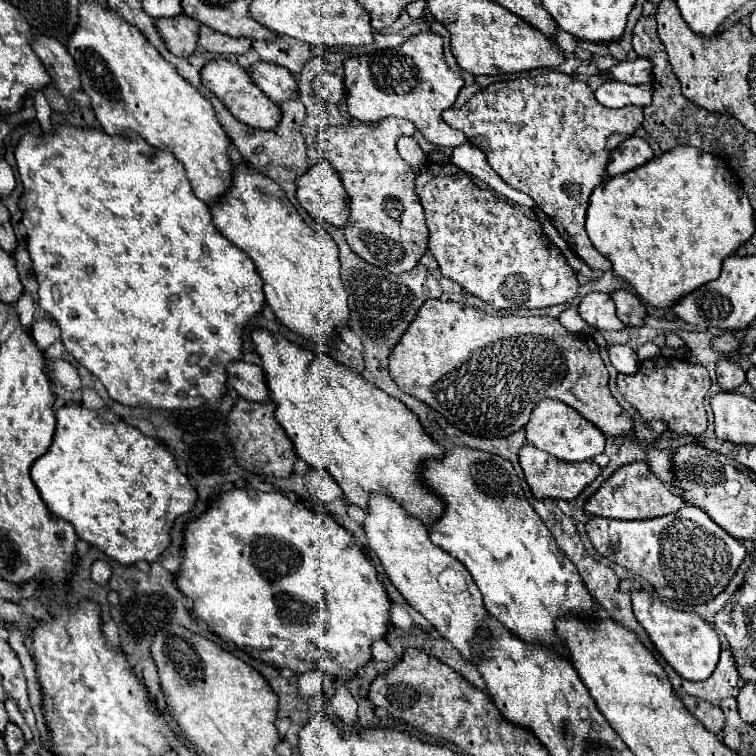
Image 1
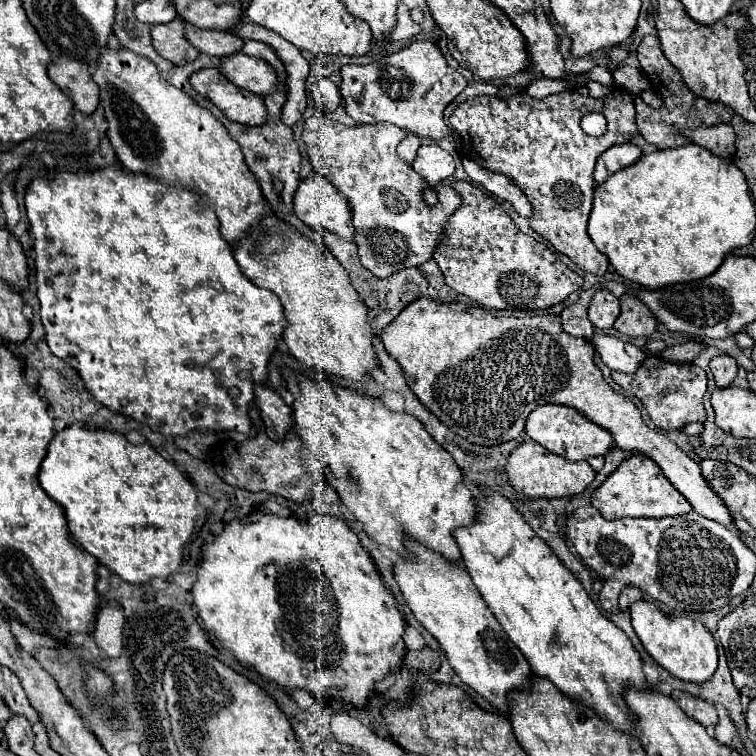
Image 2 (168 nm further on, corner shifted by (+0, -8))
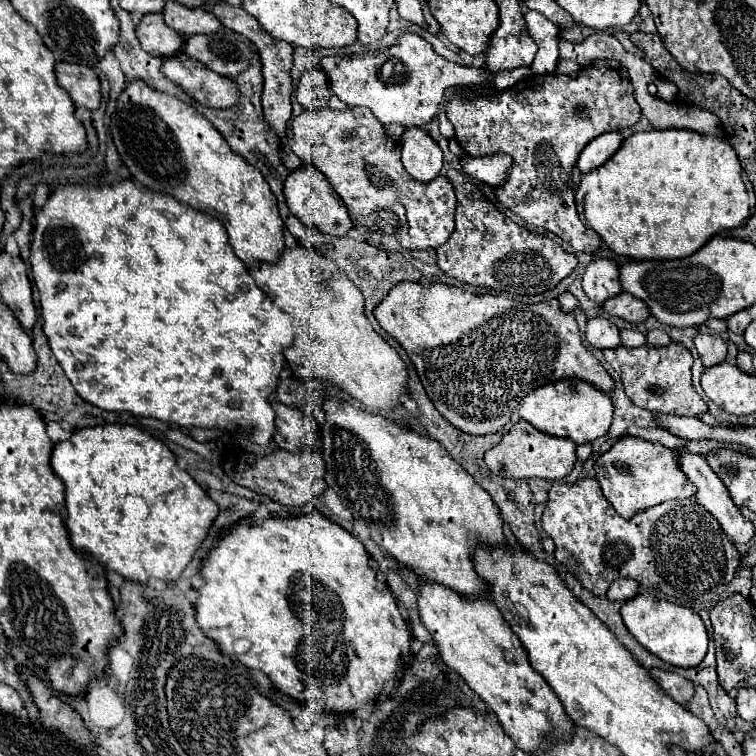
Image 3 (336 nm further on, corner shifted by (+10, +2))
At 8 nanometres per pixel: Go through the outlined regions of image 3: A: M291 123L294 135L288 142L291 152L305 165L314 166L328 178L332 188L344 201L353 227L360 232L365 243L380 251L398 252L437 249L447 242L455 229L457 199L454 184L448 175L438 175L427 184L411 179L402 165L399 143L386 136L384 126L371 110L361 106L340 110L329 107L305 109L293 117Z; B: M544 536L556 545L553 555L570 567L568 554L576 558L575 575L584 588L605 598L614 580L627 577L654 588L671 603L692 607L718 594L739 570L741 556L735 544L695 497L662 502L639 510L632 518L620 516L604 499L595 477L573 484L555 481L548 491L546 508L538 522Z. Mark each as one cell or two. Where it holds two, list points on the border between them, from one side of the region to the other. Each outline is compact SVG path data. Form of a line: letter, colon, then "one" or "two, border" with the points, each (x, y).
A: one
B: one

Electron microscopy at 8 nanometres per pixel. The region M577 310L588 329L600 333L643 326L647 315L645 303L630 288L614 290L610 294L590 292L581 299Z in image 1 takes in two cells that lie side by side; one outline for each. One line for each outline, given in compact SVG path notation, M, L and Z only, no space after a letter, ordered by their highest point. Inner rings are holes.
M630 288L614 290L609 294L616 305L616 315L624 326L643 326L647 315L646 305Z
M594 291L586 294L581 299L577 310L590 330L598 330L602 333L607 330L618 331L626 328L617 318L616 305L607 293Z

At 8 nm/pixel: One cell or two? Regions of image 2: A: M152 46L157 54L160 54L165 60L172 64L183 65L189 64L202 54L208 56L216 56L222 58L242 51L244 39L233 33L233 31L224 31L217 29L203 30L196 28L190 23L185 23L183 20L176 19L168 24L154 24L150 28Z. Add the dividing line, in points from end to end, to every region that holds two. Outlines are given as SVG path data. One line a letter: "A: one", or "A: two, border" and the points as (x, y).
A: two, border (185, 23), (183, 25), (185, 38), (200, 51)

